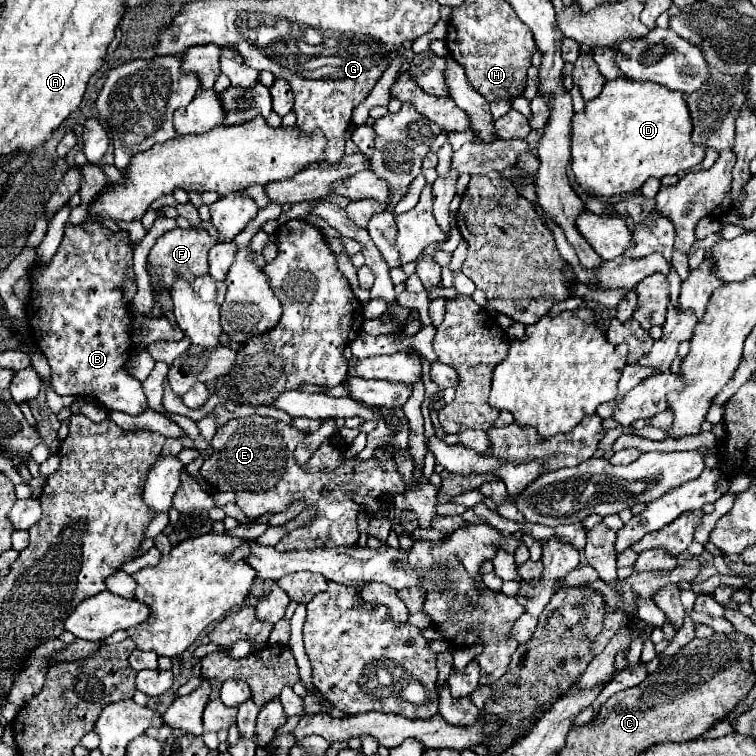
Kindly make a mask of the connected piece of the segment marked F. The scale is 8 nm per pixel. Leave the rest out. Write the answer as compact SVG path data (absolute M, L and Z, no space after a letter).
M174 228L170 232L164 232L156 244L150 248L148 254L148 274L150 274L150 282L152 284L160 284L160 290L170 290L172 284L176 282L176 276L180 276L182 280L190 280L194 282L196 278L208 274L208 250L214 246L214 240L210 238L210 234L206 230L198 230L198 228L190 228L190 230L182 230L182 228Z

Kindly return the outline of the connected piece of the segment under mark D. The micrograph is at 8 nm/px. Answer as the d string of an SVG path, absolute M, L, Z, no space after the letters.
M626 78L608 80L600 96L586 102L584 112L572 116L572 172L578 186L590 196L610 198L640 190L648 178L662 178L678 170L694 168L704 158L704 148L690 142L690 112L680 92L652 82L634 82Z

